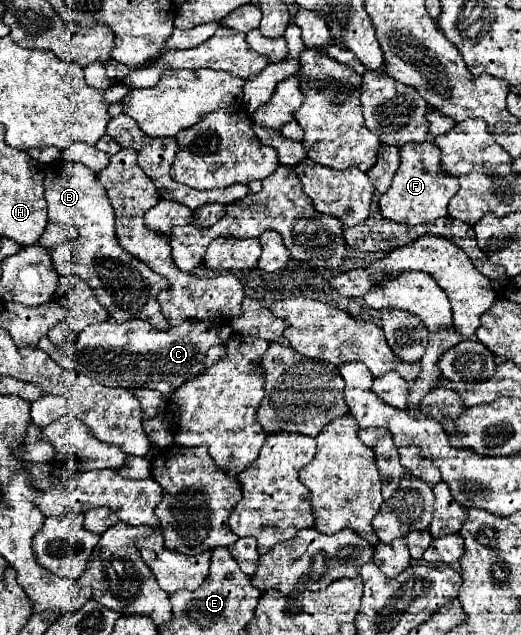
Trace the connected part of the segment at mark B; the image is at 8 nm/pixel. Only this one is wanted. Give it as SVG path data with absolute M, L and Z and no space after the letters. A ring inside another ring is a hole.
M52 162L44 178L44 198L48 202L48 222L60 222L80 230L76 240L48 250L56 274L74 274L88 282L98 300L108 308L110 318L116 322L140 318L156 328L168 328L168 322L160 310L158 294L170 284L160 274L152 272L144 262L134 262L132 254L118 244L114 232L114 210L96 172L78 162Z

